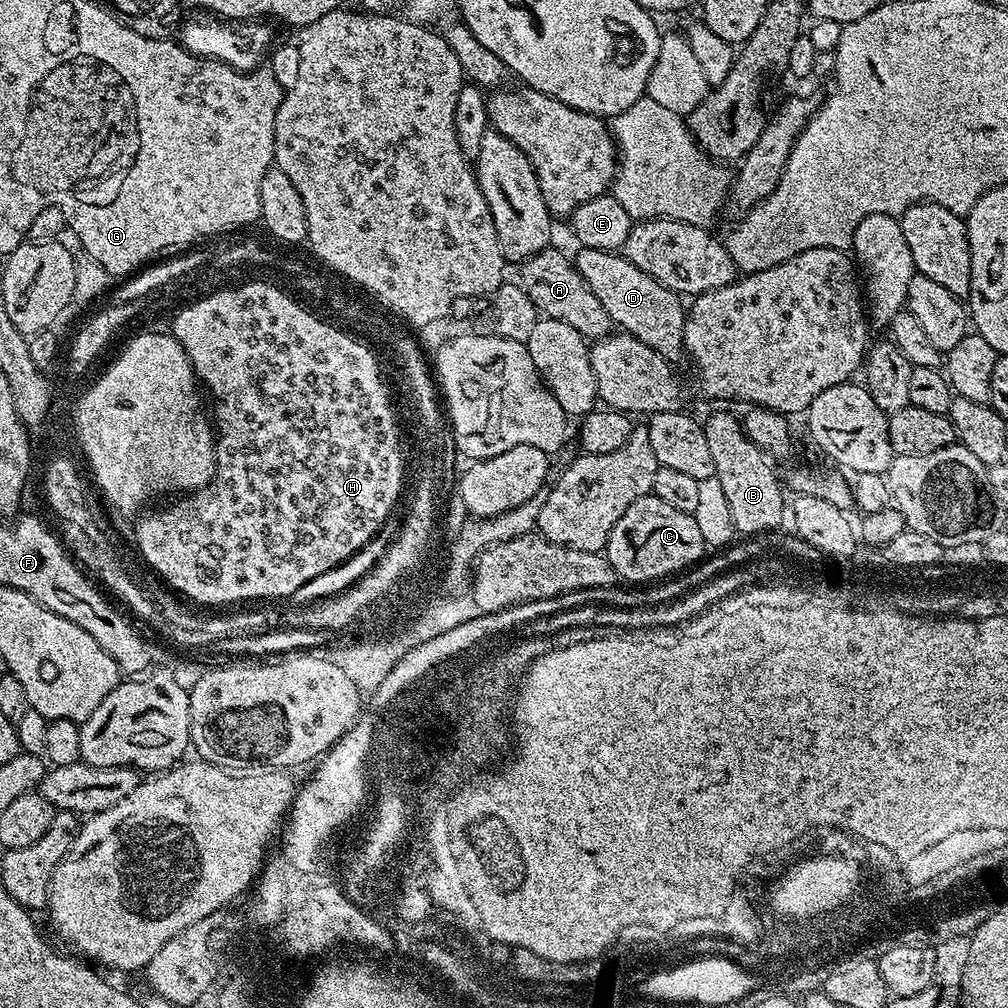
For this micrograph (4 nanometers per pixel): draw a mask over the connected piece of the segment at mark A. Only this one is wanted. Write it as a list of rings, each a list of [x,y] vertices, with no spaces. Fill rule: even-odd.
[[[556,246],[544,248],[523,261],[519,268],[518,283],[530,298],[530,302],[534,302],[541,317],[566,322],[566,326],[574,326],[574,330],[585,334],[608,334],[613,331],[612,319],[608,317],[606,310],[602,310],[602,302],[594,294],[594,290],[586,286],[575,263],[569,257],[567,260]]]

